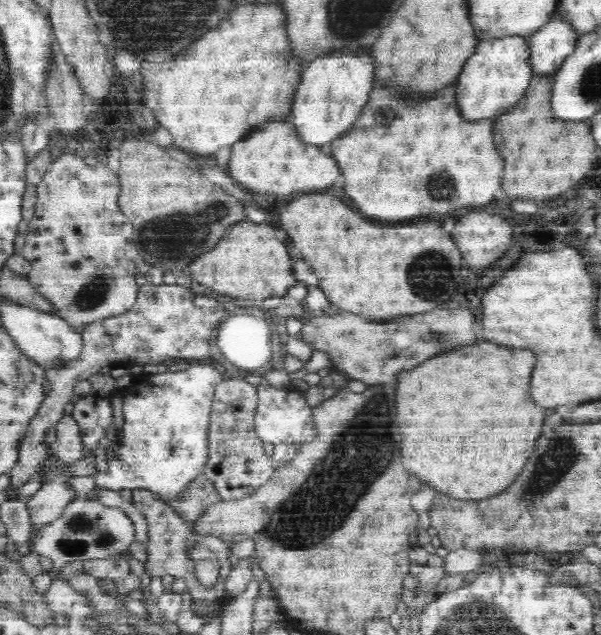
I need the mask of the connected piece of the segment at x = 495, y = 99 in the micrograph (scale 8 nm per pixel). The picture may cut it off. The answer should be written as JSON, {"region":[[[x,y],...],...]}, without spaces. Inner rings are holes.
{"region":[[[509,36],[479,41],[473,55],[469,56],[454,84],[454,101],[461,117],[476,122],[480,119],[493,119],[511,110],[526,94],[533,68],[529,59],[527,38]]]}

